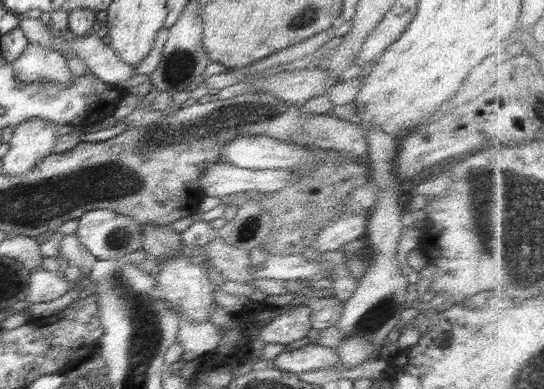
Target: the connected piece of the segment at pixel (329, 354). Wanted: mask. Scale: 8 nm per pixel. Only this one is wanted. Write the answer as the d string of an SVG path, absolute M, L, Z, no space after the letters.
M306 344L299 349L285 349L271 361L272 367L294 373L304 371L330 370L340 363L338 352L331 347L318 344Z

